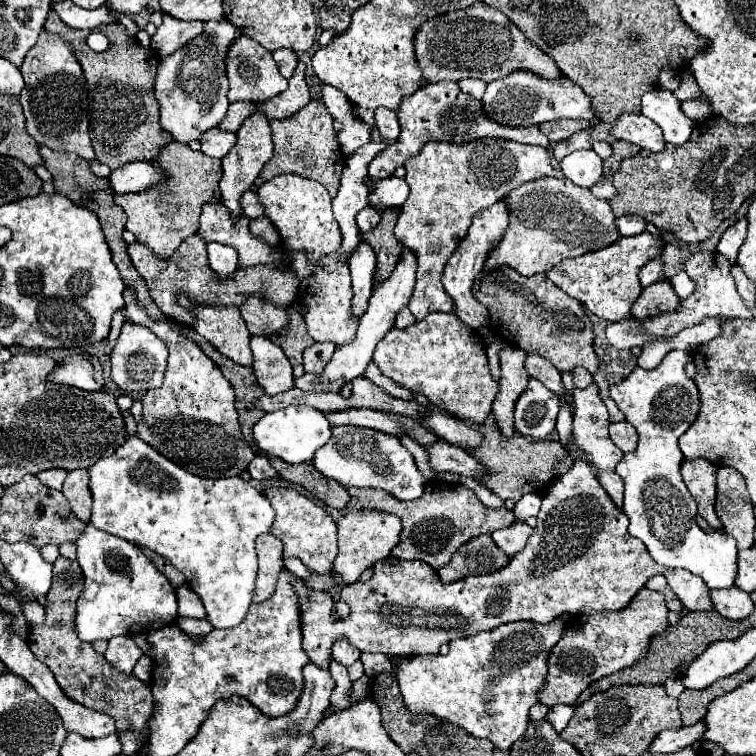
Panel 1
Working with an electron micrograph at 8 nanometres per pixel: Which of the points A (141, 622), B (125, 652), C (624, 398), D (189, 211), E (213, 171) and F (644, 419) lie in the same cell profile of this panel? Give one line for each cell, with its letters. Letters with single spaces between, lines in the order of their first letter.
A
B
C F
D E

